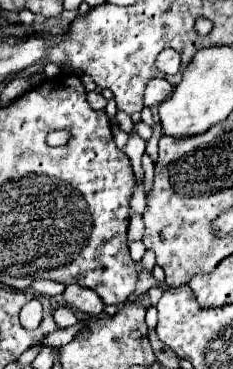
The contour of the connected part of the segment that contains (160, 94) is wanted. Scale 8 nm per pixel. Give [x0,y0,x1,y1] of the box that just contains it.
[144,78,174,106]

